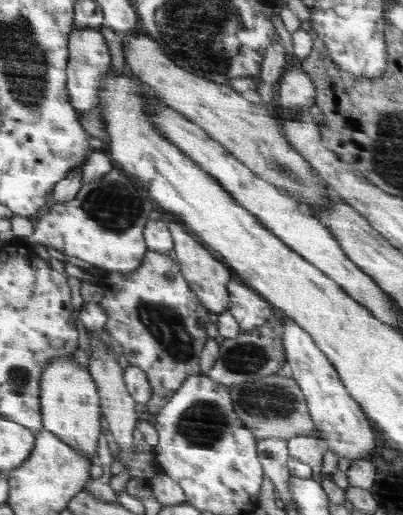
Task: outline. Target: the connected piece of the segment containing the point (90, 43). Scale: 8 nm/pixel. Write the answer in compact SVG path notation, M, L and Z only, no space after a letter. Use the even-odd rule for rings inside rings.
M100 28L74 29L68 42L69 58L69 101L77 114L84 114L99 106L99 94L103 91L103 76L110 70L110 51Z

